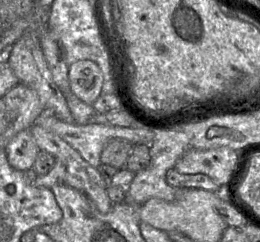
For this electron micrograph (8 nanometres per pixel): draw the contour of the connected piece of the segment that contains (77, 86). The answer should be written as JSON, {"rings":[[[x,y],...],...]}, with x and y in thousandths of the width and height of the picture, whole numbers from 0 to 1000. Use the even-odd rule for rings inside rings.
{"rings":[[[304,248],[262,285],[262,331],[277,384],[331,430],[358,430],[388,393],[396,306],[350,248]]]}

